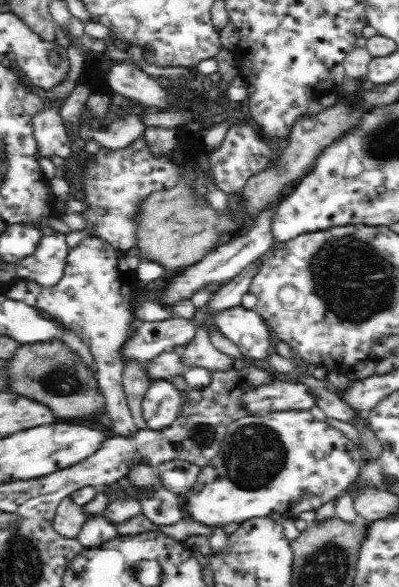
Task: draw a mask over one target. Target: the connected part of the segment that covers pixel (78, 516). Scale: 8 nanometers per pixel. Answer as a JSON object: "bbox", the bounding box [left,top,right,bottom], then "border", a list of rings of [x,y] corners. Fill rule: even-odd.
{"bbox":[51,497,86,540],"border":[[[63,497],[57,505],[57,509],[52,517],[51,526],[54,533],[65,538],[66,540],[75,539],[81,532],[83,525],[86,523],[79,504],[75,503],[71,497]]]}

